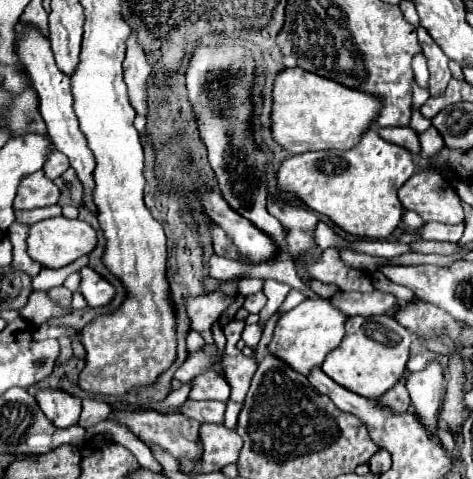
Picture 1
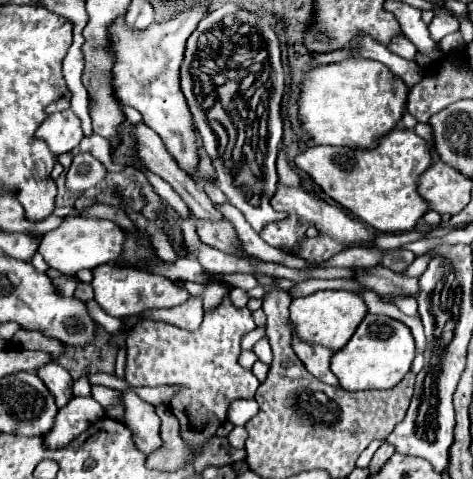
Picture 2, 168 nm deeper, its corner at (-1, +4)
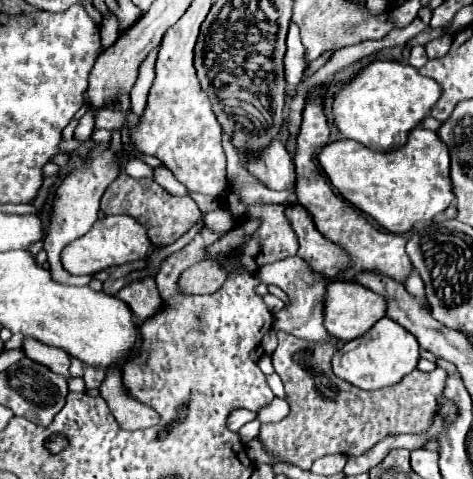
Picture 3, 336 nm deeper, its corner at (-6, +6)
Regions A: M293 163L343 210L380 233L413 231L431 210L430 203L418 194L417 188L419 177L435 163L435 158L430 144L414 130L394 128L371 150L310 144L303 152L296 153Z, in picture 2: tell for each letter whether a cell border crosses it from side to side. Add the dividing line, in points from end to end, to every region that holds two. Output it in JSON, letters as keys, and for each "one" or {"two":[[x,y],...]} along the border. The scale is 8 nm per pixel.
{"A":"one"}

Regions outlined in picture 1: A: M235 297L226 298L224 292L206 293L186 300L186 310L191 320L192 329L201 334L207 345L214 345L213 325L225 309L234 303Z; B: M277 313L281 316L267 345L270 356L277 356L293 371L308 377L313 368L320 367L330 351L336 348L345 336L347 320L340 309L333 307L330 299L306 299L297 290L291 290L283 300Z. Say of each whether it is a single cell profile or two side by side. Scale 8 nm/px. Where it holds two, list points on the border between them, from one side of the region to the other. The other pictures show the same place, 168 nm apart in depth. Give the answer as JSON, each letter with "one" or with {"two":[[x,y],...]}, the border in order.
{"A":"one","B":{"two":[[306,299],[293,306],[280,315]]}}

